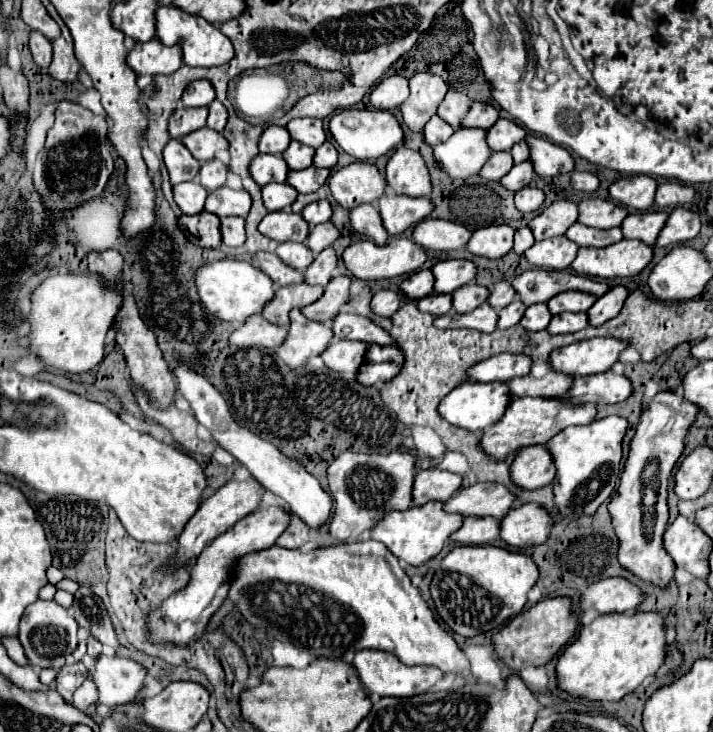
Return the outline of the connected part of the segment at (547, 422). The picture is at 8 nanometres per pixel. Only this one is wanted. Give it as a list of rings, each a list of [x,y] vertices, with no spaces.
[[[519,397],[509,403],[505,415],[495,425],[483,431],[479,449],[483,449],[483,453],[495,461],[505,461],[521,447],[545,445],[545,441],[549,441],[569,425],[589,425],[595,419],[595,413],[597,413],[595,405],[563,405],[561,399]]]

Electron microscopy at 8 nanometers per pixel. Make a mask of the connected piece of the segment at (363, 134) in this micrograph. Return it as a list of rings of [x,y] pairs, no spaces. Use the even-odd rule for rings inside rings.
[[[343,109],[331,117],[329,133],[347,155],[359,161],[373,161],[383,157],[403,141],[403,131],[397,119],[389,111],[379,109]]]

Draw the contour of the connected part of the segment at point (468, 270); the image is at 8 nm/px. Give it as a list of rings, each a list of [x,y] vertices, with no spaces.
[[[465,259],[439,261],[431,273],[435,277],[435,293],[453,293],[455,289],[471,283],[475,279],[475,265]]]

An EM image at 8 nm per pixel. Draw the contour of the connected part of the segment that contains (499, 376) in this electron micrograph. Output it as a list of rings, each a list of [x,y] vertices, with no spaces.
[[[495,355],[485,361],[475,363],[473,367],[467,369],[467,381],[473,383],[507,383],[513,377],[523,377],[531,369],[531,359],[523,355]]]

